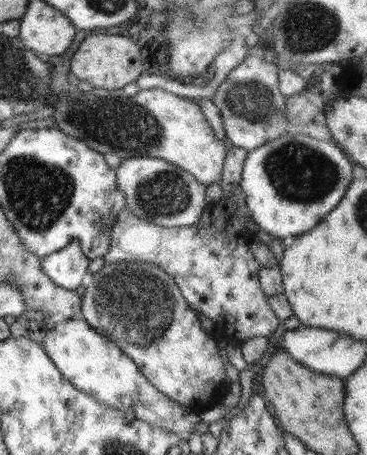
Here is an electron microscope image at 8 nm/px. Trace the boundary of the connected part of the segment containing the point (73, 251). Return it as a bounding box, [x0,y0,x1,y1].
[41,243,90,291]

